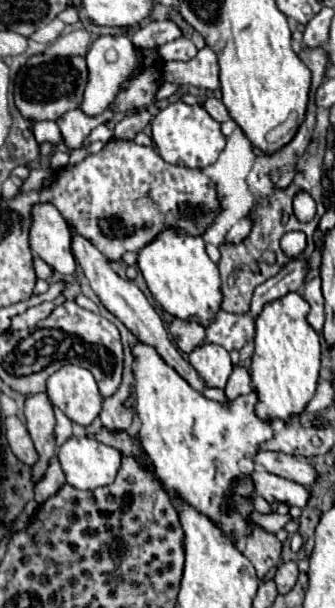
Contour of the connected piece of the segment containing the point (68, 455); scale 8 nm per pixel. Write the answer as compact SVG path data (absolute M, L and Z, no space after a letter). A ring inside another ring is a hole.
M72 436L58 450L66 482L78 490L94 490L114 482L122 454L88 436Z

